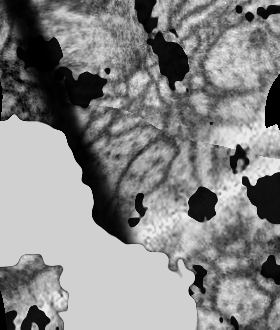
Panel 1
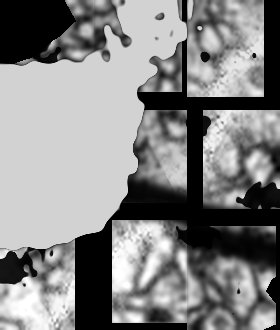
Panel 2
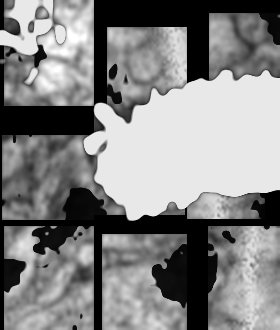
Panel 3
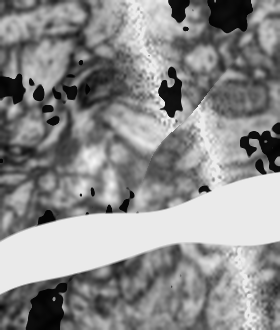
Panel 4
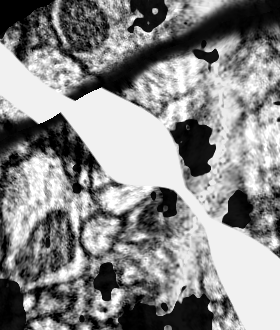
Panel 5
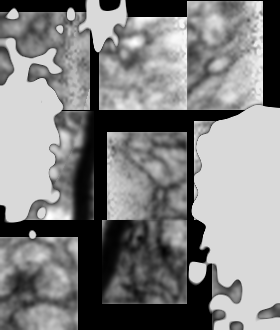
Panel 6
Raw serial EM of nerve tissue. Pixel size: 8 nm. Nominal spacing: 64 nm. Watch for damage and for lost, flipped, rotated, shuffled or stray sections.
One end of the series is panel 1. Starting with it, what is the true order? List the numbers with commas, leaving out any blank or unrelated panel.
1, 2, 3, 4, 5, 6

